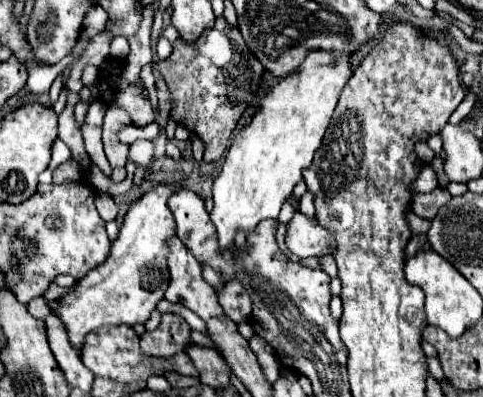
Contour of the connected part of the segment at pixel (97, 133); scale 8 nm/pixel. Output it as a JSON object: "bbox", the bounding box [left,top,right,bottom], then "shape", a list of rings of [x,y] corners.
{"bbox":[81,124,112,177],"shape":[[[84,124],[81,131],[85,149],[91,162],[98,166],[106,176],[110,177],[112,167],[104,152],[102,143],[102,129],[100,127]]]}

